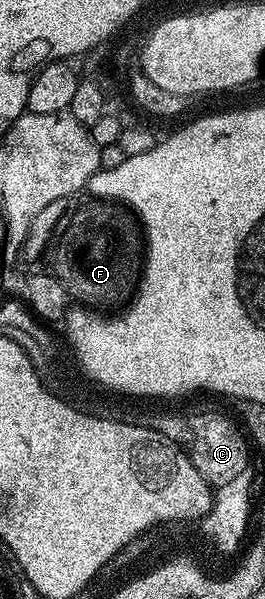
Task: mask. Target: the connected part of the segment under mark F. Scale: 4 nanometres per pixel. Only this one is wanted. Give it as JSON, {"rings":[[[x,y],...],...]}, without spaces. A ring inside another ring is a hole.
{"rings":[[[105,200],[91,204],[95,205],[81,206],[63,229],[56,231],[47,249],[47,261],[51,264],[50,272],[62,281],[74,300],[75,297],[79,300],[76,302],[111,311],[114,305],[126,306],[138,290],[145,260],[145,238],[130,208]]]}

